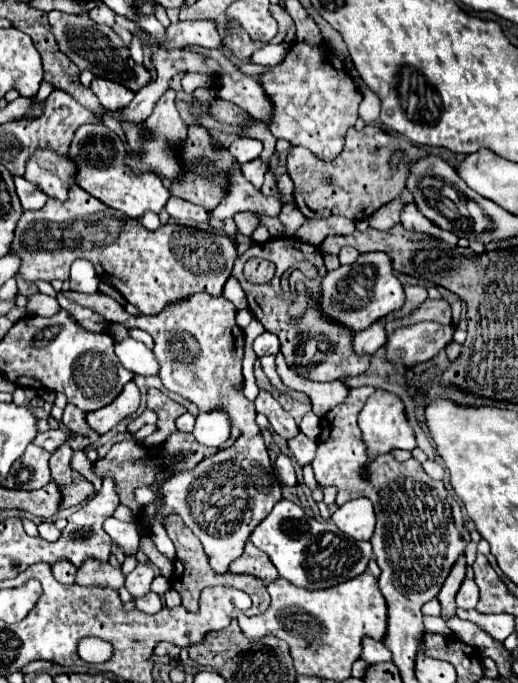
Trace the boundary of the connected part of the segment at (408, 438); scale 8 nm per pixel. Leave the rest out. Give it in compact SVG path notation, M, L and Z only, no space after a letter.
M378 389L366 401L362 413L358 415L358 425L362 429L368 453L388 453L392 449L408 449L408 451L412 451L416 447L414 429L410 427L406 411L404 411L404 403L402 403L402 399L396 393Z

